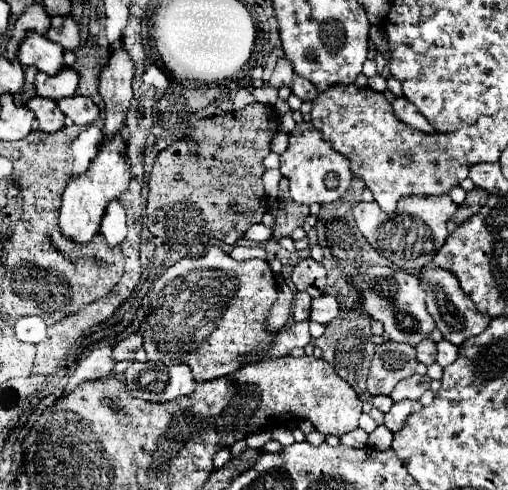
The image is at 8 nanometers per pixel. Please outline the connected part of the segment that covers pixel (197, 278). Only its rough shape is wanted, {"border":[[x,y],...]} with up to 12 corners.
{"border":[[219,247],[153,279],[139,331],[149,361],[195,379],[273,343],[263,259]]}

